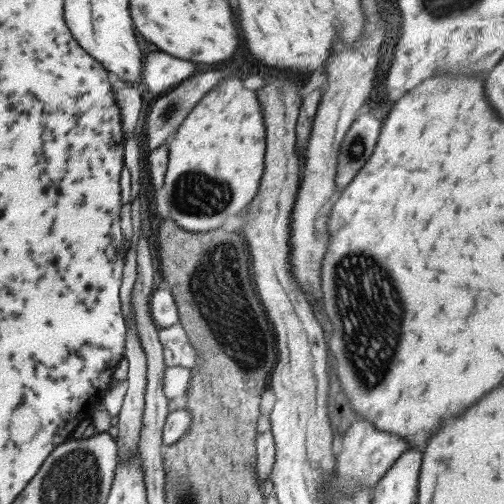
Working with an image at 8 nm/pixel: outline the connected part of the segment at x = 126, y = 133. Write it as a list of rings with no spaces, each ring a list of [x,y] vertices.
[[[108,72],[107,78],[109,78],[111,90],[115,94],[115,102],[120,112],[121,130],[123,131],[123,138],[126,140],[134,134],[141,108],[141,94],[137,90],[137,86],[119,79],[115,73]]]

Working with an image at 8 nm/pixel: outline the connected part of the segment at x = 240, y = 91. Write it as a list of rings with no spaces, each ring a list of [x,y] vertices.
[[[223,78],[223,82],[219,86],[215,86],[211,92],[207,92],[197,104],[195,108],[187,114],[187,118],[181,122],[177,130],[169,137],[167,142],[167,164],[163,179],[163,190],[165,190],[165,202],[169,208],[170,219],[176,226],[188,232],[207,232],[212,229],[219,228],[224,221],[234,215],[240,215],[253,200],[259,188],[259,178],[263,172],[263,152],[265,152],[265,130],[263,130],[264,122],[261,118],[261,108],[257,102],[257,96],[251,90],[245,90],[241,86],[241,82],[237,78]]]

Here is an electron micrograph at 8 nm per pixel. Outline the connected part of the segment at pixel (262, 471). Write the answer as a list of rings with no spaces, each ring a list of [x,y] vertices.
[[[259,413],[259,419],[255,423],[255,469],[258,477],[257,483],[262,484],[267,475],[270,475],[273,461],[275,461],[275,446],[271,434],[269,417],[265,418]]]

